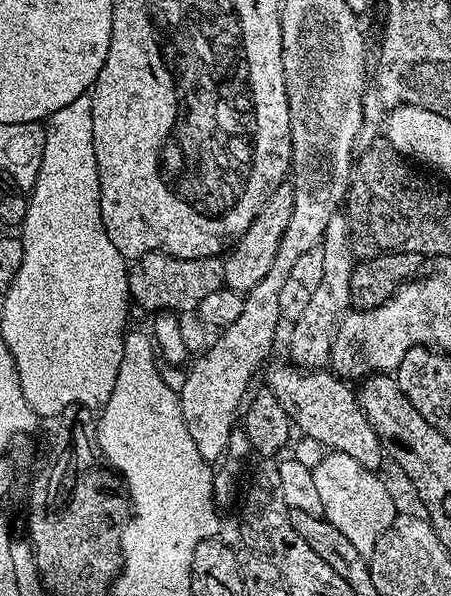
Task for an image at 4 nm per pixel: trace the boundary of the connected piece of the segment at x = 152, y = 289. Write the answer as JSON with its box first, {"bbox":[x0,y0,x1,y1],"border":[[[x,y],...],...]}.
{"bbox":[127,254,224,316],"border":[[[146,254],[134,259],[127,267],[127,283],[131,298],[143,310],[174,312],[184,316],[198,311],[201,300],[213,292],[224,289],[222,257],[174,258],[168,254]]]}

